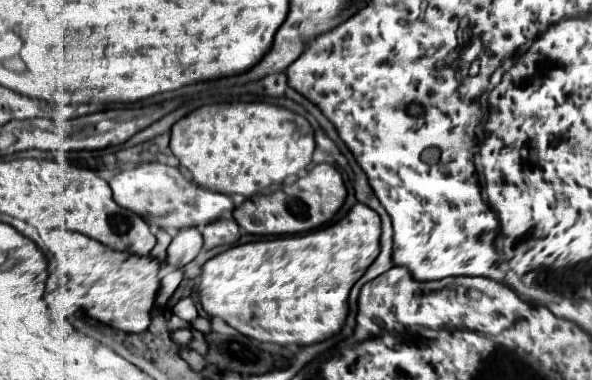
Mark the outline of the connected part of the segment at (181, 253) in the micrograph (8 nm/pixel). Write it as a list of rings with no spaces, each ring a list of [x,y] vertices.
[[[185,227],[177,231],[169,249],[167,249],[167,265],[173,269],[183,269],[189,261],[197,257],[203,247],[203,235],[197,227]]]

